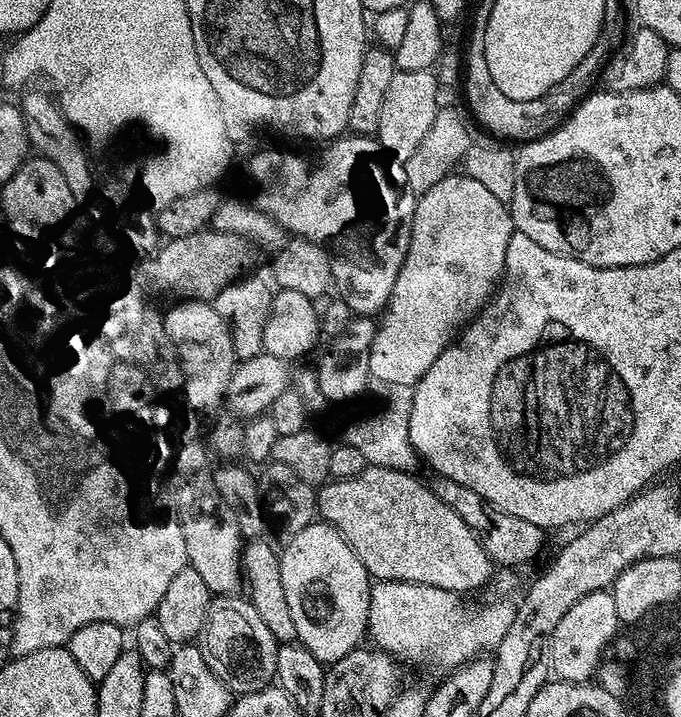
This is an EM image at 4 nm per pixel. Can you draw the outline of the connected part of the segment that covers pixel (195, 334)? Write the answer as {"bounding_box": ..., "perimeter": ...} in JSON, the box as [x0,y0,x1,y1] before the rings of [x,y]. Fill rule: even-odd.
{"bounding_box":[163,300,238,413],"perimeter":[[[185,300],[176,302],[169,312],[163,313],[164,325],[166,326],[166,338],[170,342],[172,352],[176,356],[176,362],[180,367],[182,377],[182,399],[193,413],[212,412],[216,407],[224,404],[226,386],[230,382],[232,369],[238,361],[232,350],[230,334],[224,320],[218,314],[218,310],[206,300]]]}

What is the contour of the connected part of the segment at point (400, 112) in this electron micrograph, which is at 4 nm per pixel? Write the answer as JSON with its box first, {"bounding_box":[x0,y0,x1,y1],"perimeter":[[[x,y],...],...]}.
{"bounding_box":[375,70,442,162],"perimeter":[[[397,70],[394,78],[390,78],[390,86],[386,90],[386,98],[382,98],[382,114],[378,114],[378,130],[375,139],[380,141],[380,147],[389,157],[393,156],[397,162],[403,162],[418,150],[418,142],[426,138],[427,131],[434,124],[434,118],[442,107],[440,101],[440,88],[436,85],[435,71],[432,70],[410,70],[402,72]]]}

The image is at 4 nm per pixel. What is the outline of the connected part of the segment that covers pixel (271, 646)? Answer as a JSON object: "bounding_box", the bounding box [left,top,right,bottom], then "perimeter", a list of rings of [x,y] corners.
{"bounding_box":[198,594,278,694],"perimeter":[[[216,594],[209,599],[204,631],[200,633],[198,643],[206,658],[206,666],[210,666],[234,694],[257,692],[275,681],[278,641],[262,622],[252,601],[243,595]]]}

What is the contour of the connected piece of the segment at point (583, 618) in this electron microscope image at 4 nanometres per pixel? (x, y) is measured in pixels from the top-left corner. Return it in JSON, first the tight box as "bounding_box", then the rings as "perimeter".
{"bounding_box":[548,591,621,684],"perimeter":[[[611,591],[595,592],[586,594],[586,598],[578,598],[578,602],[574,602],[574,606],[570,606],[566,614],[562,614],[562,622],[558,622],[552,635],[548,651],[551,671],[568,684],[589,683],[597,675],[597,669],[605,659],[604,651],[607,650],[608,643],[621,628]]]}

